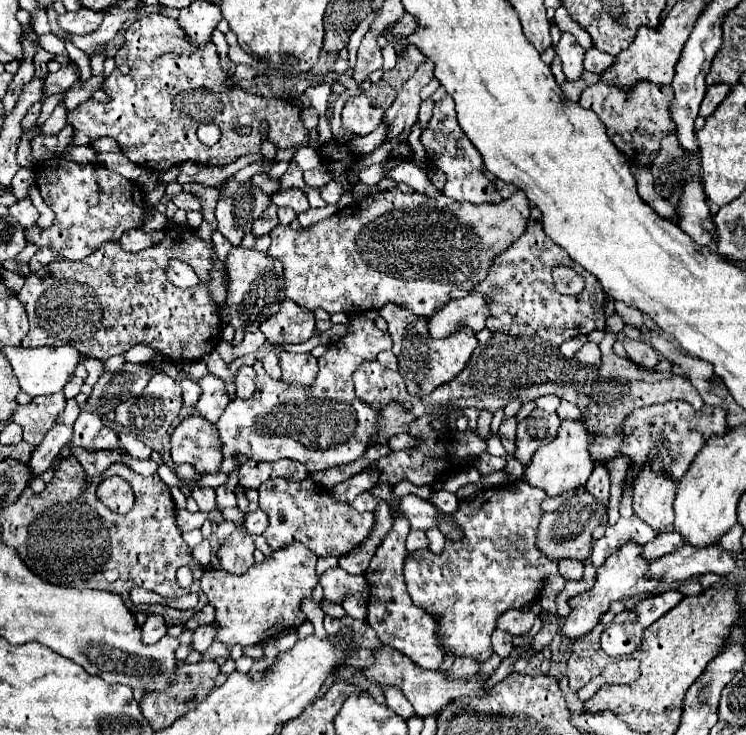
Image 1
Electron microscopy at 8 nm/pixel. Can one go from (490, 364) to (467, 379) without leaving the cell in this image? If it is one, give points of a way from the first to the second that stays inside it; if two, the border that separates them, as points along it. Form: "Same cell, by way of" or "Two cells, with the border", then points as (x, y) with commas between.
Same cell, by way of (480, 374)

